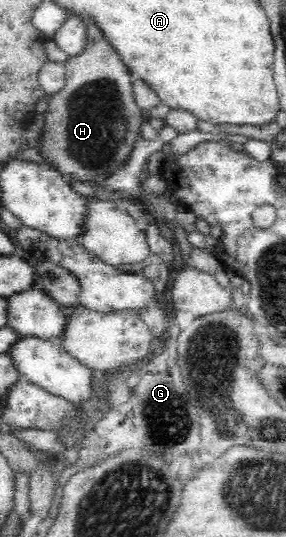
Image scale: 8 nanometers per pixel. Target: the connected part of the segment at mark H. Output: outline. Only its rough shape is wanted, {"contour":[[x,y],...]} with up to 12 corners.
{"contour":[[94,19],[63,63],[39,153],[101,182],[145,115],[127,64]]}

